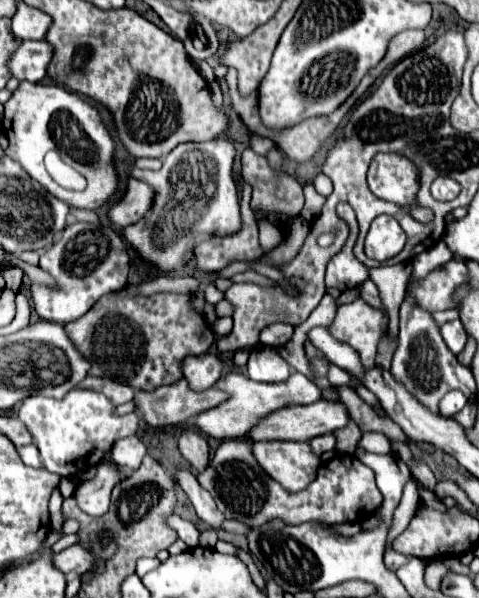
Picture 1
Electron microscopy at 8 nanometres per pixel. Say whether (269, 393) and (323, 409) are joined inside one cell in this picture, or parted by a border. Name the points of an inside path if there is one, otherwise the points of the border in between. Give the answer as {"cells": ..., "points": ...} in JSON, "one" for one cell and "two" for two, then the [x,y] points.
{"cells":"two","points":[[246,437],[250,428],[262,416],[267,416],[270,412],[275,412],[280,408],[312,404],[312,402],[317,402],[321,399]]}

